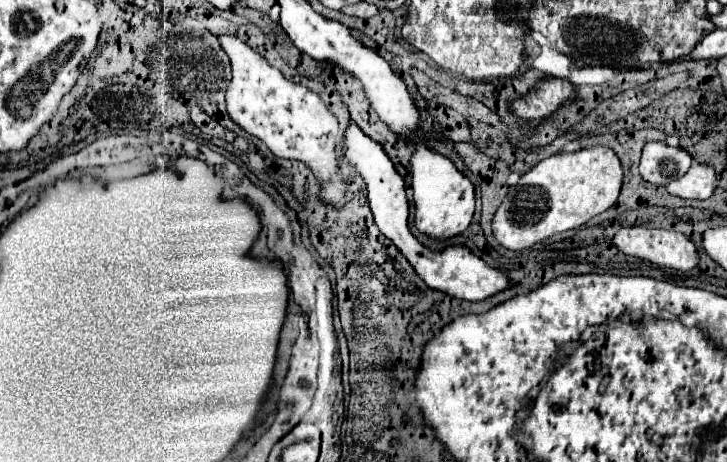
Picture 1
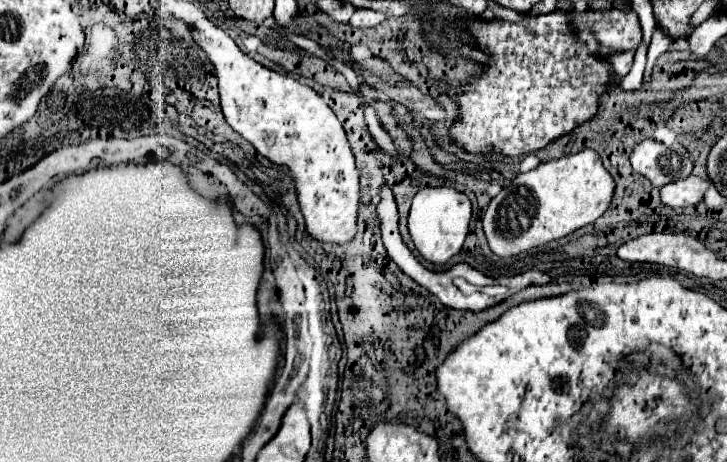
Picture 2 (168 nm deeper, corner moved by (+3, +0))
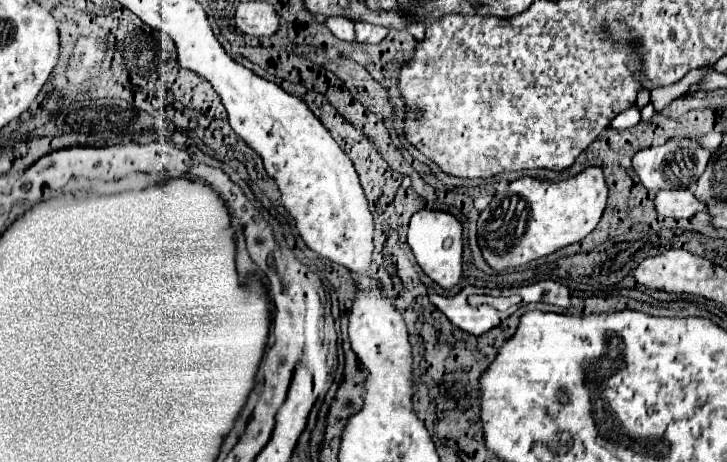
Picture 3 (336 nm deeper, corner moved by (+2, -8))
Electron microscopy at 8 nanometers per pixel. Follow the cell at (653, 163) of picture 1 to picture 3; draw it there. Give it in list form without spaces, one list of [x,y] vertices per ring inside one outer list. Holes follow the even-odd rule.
[[[668,141],[660,147],[654,149],[644,149],[638,151],[632,159],[632,167],[636,175],[640,177],[642,185],[650,191],[660,191],[660,189],[680,189],[680,187],[694,187],[698,177],[704,173],[706,163],[710,159],[710,153],[690,141],[690,145],[682,147],[680,141]]]

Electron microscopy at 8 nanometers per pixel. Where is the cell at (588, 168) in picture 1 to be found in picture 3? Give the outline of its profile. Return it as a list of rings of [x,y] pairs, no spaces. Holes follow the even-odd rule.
[[[586,167],[560,181],[520,177],[510,183],[508,191],[498,191],[488,209],[480,213],[478,243],[482,255],[492,269],[504,271],[578,243],[600,223],[606,199],[608,185],[600,167]]]

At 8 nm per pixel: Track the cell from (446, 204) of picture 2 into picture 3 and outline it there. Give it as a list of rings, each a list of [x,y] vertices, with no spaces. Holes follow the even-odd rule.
[[[420,209],[412,215],[408,225],[408,245],[414,251],[414,257],[422,271],[440,287],[450,289],[458,283],[462,275],[462,253],[464,253],[464,241],[462,241],[462,223],[448,211],[430,211]]]

